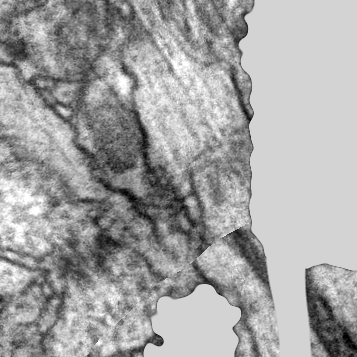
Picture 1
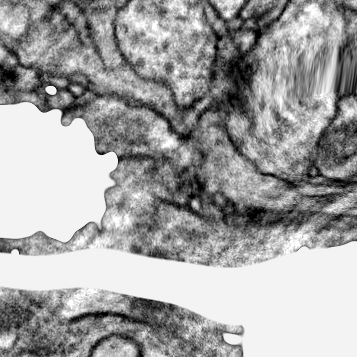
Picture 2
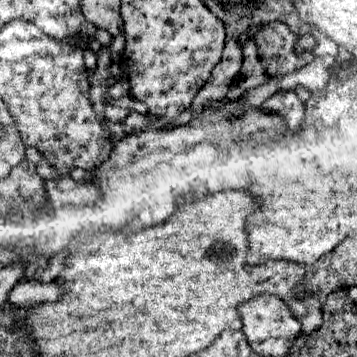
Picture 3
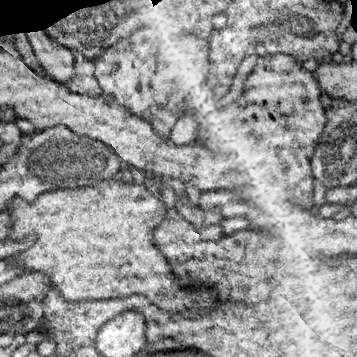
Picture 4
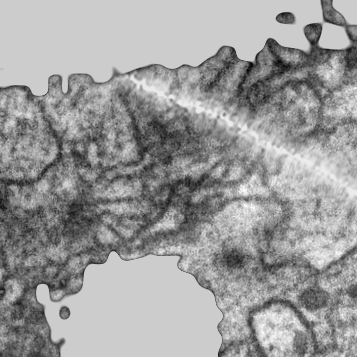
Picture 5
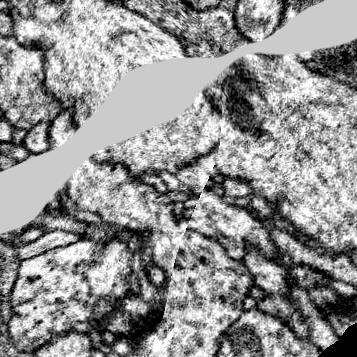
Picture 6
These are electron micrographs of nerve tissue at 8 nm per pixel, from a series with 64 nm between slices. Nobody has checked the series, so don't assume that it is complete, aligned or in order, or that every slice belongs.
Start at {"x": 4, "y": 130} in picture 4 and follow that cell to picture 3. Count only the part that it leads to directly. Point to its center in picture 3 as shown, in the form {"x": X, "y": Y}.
{"x": 284, "y": 103}

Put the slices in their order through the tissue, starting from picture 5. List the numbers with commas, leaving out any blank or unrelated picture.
5, 3, 6, 2, 1, 4

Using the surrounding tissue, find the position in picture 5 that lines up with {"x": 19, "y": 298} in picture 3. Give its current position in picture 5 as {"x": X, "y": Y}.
{"x": 30, "y": 302}

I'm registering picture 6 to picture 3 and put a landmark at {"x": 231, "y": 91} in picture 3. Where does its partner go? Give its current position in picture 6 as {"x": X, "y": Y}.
{"x": 75, "y": 215}

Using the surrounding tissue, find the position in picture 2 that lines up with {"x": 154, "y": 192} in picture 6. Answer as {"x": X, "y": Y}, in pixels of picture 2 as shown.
{"x": 155, "y": 167}

